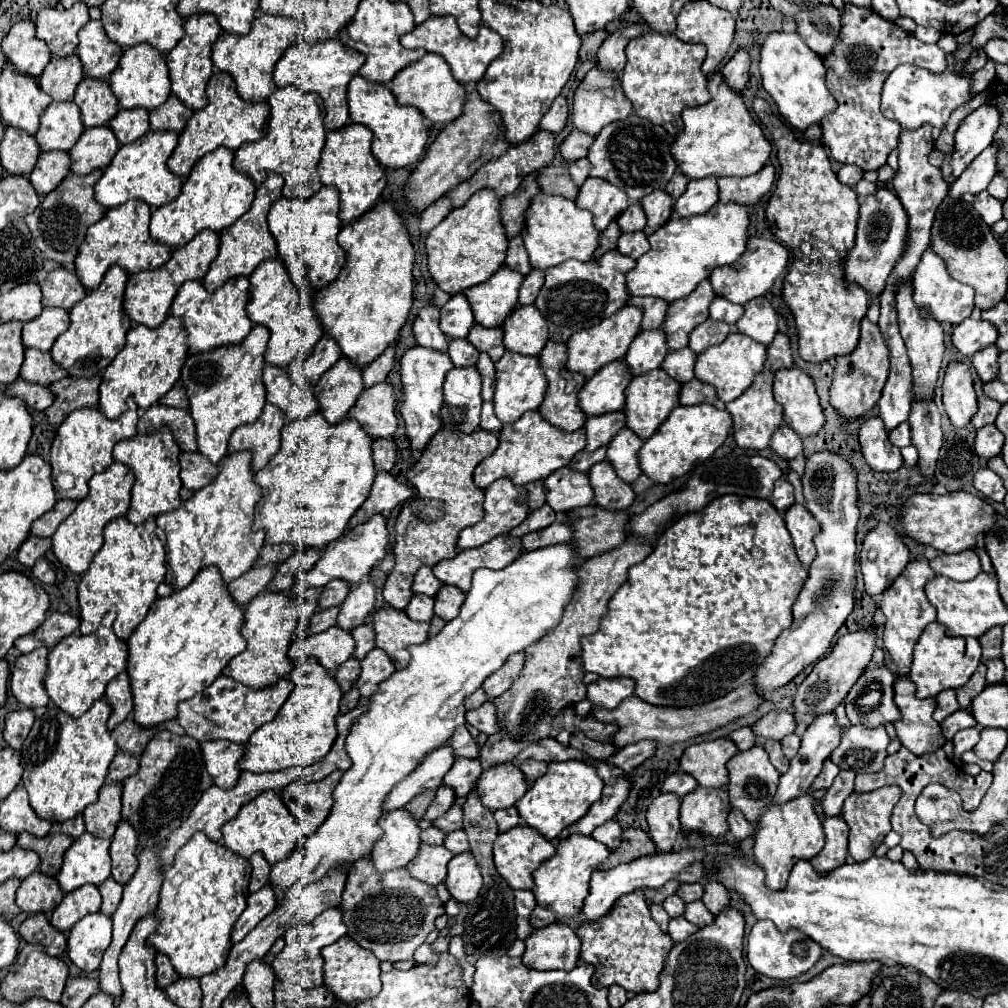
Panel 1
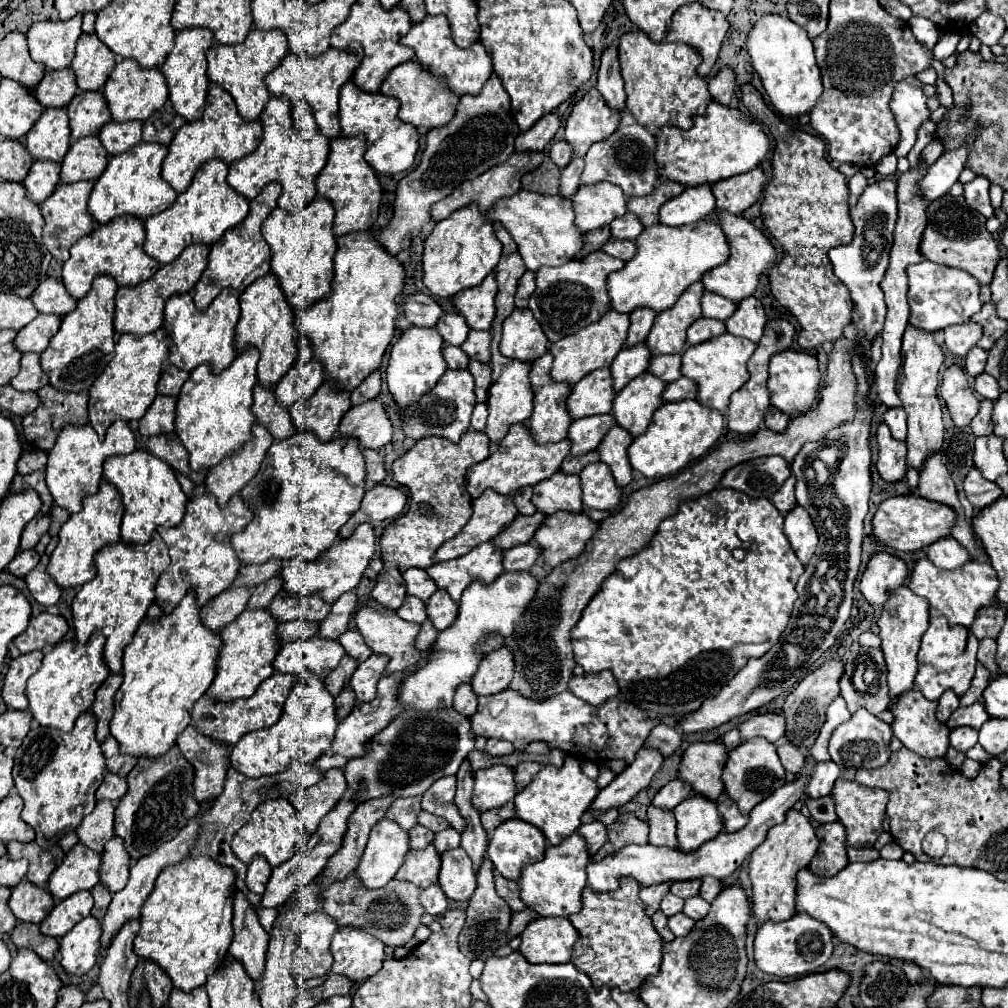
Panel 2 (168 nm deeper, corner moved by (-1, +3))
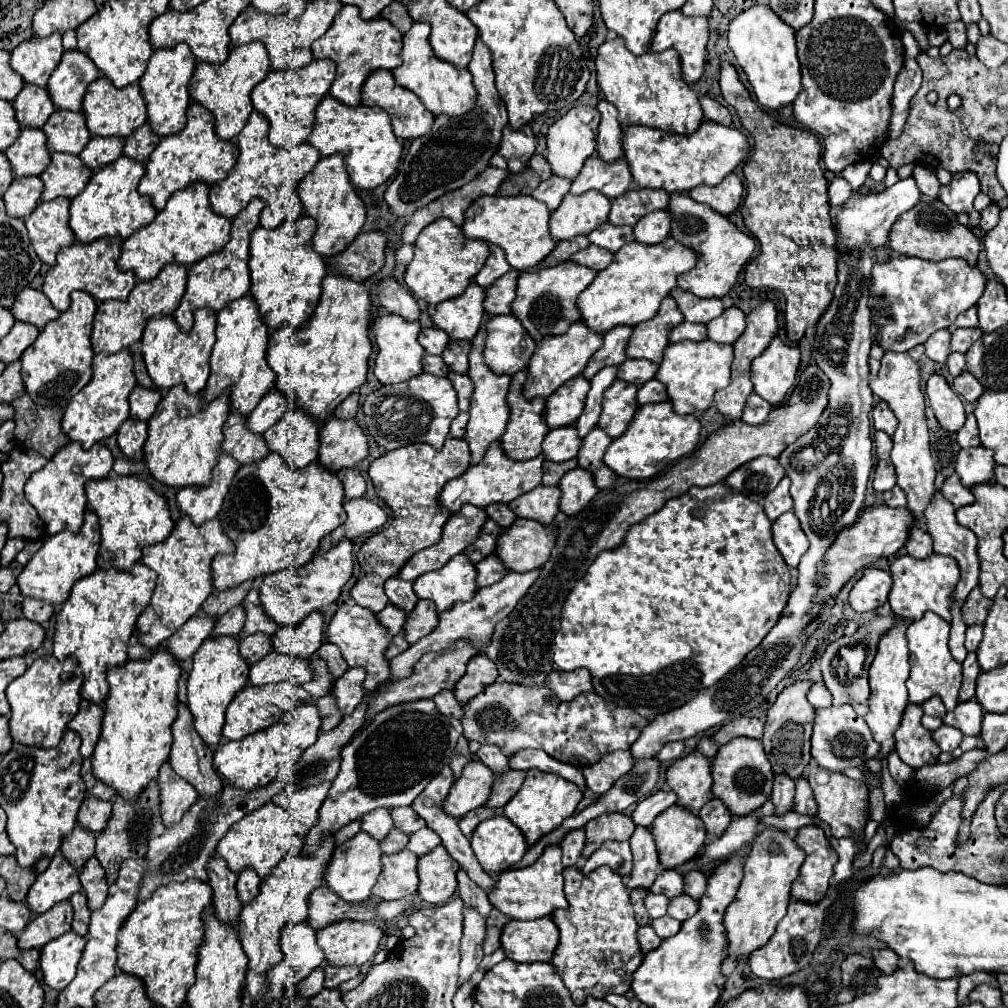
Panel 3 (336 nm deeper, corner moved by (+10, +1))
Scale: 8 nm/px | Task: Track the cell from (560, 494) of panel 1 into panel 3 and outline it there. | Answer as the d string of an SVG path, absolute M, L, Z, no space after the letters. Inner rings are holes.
M539 485L533 491L521 495L519 499L513 499L509 503L509 509L517 517L533 519L543 525L549 525L555 519L555 515L559 513L559 499L561 499L559 487Z

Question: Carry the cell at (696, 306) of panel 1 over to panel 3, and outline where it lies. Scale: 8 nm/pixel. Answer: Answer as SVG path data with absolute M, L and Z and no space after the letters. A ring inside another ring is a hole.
M665 297L653 319L633 327L633 333L625 349L627 357L661 363L663 351L669 345L669 333L681 321L683 321L683 315L677 309L677 303L671 297Z

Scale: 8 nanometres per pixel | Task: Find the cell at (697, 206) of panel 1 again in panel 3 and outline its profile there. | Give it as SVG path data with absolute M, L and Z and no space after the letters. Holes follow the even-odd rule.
M653 211L649 215L645 215L643 219L639 219L639 223L633 227L633 235L635 241L645 243L645 245L657 245L667 237L669 231L669 211Z

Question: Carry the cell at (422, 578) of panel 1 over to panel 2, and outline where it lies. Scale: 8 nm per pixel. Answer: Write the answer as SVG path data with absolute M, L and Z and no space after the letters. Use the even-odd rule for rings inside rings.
M418 567L404 571L402 577L406 581L408 595L414 595L422 601L428 601L428 597L438 589L438 587L434 587L434 581L430 579L430 575L424 569L418 569Z

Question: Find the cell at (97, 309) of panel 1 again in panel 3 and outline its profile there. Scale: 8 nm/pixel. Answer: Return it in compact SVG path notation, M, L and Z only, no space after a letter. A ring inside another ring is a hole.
M83 291L71 295L71 307L51 321L21 355L21 375L25 391L41 407L65 407L69 399L91 379L91 325L95 315L95 299Z

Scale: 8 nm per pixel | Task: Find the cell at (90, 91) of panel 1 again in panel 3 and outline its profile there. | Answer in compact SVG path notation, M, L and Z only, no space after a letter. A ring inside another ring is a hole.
M53 111L43 125L43 133L47 135L47 147L51 153L79 155L91 139L83 113L73 111Z

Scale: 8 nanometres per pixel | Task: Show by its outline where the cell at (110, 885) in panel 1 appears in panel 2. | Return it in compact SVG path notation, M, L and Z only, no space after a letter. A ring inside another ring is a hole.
M98 883L94 889L92 889L92 895L94 895L94 909L92 909L92 915L96 919L102 919L110 901L112 901L112 891L106 889L106 885Z

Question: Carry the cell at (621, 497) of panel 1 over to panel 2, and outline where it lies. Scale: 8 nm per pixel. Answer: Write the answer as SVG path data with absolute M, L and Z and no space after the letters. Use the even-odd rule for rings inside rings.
M602 461L590 463L580 473L582 501L588 509L614 509L620 503L622 489L616 485L610 467Z

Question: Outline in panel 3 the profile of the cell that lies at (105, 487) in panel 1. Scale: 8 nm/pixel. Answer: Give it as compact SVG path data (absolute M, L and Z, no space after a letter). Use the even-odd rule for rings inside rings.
M87 511L85 521L81 525L81 533L75 535L71 531L61 531L53 537L47 537L41 549L23 567L21 575L17 577L21 595L43 599L51 605L65 603L69 599L73 583L97 571L97 551L99 551L99 521L91 511Z

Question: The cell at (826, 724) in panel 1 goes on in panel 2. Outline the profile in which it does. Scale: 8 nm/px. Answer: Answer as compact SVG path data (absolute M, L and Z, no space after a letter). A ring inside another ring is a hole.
M810 749L804 751L804 757L806 757L806 767L802 767L802 773L798 773L794 781L784 783L780 789L776 789L766 801L762 801L762 805L756 805L750 811L750 821L744 829L736 833L722 831L718 837L714 837L712 841L706 841L704 845L700 845L696 851L690 851L690 853L680 851L680 849L658 849L650 844L627 845L617 851L616 855L608 855L598 863L588 865L588 887L592 891L616 891L620 887L622 877L632 877L644 887L666 883L666 881L692 881L692 879L702 879L702 877L716 877L722 881L730 877L742 865L742 861L766 839L768 829L782 823L786 817L786 811L792 809L792 805L802 799L802 793L806 791L806 785L810 781L810 773L814 771L814 765L816 765L816 759L812 757Z

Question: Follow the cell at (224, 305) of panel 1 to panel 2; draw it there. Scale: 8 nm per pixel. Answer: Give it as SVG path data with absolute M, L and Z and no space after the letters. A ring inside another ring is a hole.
M222 289L222 293L204 311L194 305L190 293L176 293L168 299L164 307L164 327L170 337L170 363L182 371L192 371L196 365L212 363L216 373L224 371L238 355L234 353L234 325L238 325L240 313L238 297L240 291Z

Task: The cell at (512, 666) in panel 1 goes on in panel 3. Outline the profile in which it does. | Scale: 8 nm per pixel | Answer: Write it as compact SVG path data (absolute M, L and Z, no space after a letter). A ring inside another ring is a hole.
M479 653L479 655L475 655L475 657L467 663L467 671L465 671L465 675L457 681L453 693L455 693L455 697L459 699L459 703L465 705L469 699L473 699L475 695L479 695L487 685L495 683L497 675L499 675L499 673L497 673L495 663L493 663L487 655Z

